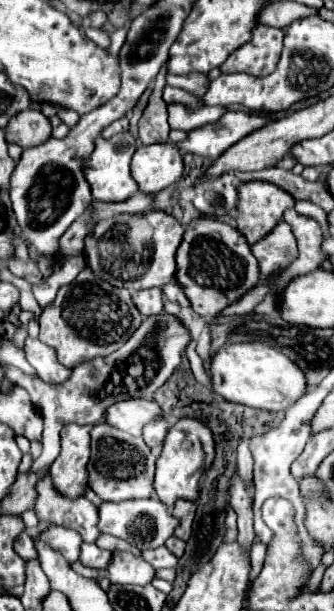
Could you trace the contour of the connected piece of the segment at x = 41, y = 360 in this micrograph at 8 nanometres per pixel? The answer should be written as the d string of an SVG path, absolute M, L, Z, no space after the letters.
M26 337L24 351L28 363L36 369L36 373L46 381L64 381L70 375L70 369L64 367L56 359L56 351L48 345L44 345L40 339Z

